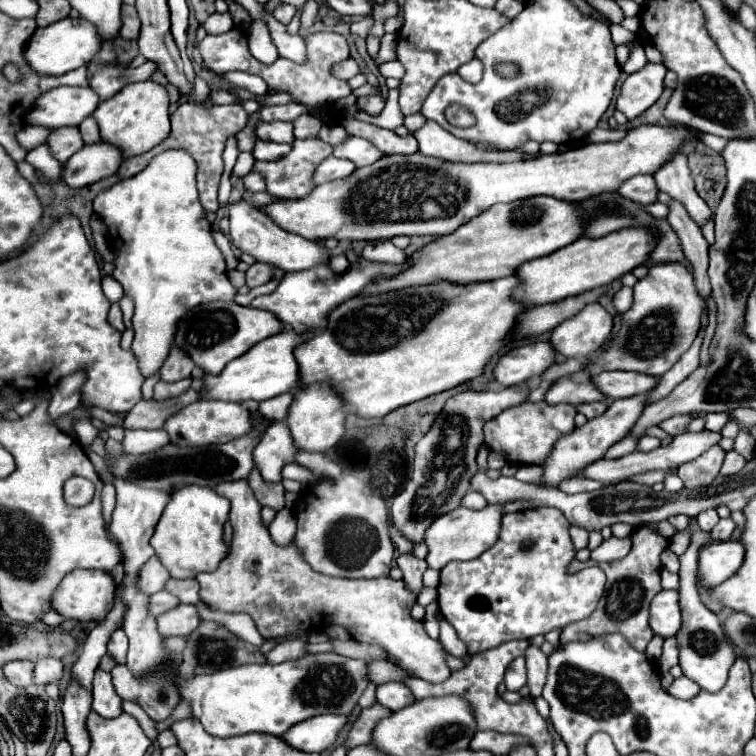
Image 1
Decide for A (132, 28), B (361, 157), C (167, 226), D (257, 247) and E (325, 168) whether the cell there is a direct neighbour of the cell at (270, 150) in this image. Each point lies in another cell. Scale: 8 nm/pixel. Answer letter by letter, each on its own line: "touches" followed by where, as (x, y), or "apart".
A: apart
B: apart
C: apart
D: apart
E: apart

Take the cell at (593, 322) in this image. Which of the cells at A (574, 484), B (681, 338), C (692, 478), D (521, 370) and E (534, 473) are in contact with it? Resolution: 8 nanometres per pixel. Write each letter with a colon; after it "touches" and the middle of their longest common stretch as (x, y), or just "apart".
A: apart
B: touches (600, 346)
C: apart
D: touches (552, 345)
E: apart

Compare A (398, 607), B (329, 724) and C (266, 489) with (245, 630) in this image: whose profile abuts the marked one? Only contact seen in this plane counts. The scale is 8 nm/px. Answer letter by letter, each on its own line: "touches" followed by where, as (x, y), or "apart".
A: touches (236, 612)
B: apart
C: apart

